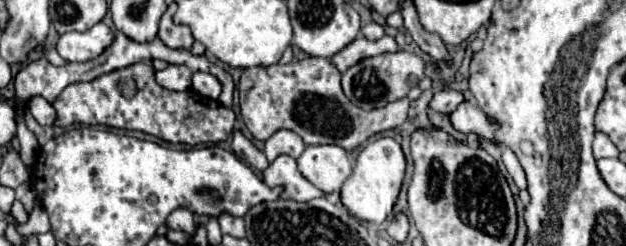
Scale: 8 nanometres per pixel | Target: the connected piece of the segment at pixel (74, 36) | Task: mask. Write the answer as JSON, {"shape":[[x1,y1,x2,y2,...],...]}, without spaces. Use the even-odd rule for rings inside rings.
{"shape":[[103,22,95,24,87,32,67,32,57,42,57,52,69,62,87,62,97,58,109,44,113,44,115,36,109,26]]}

